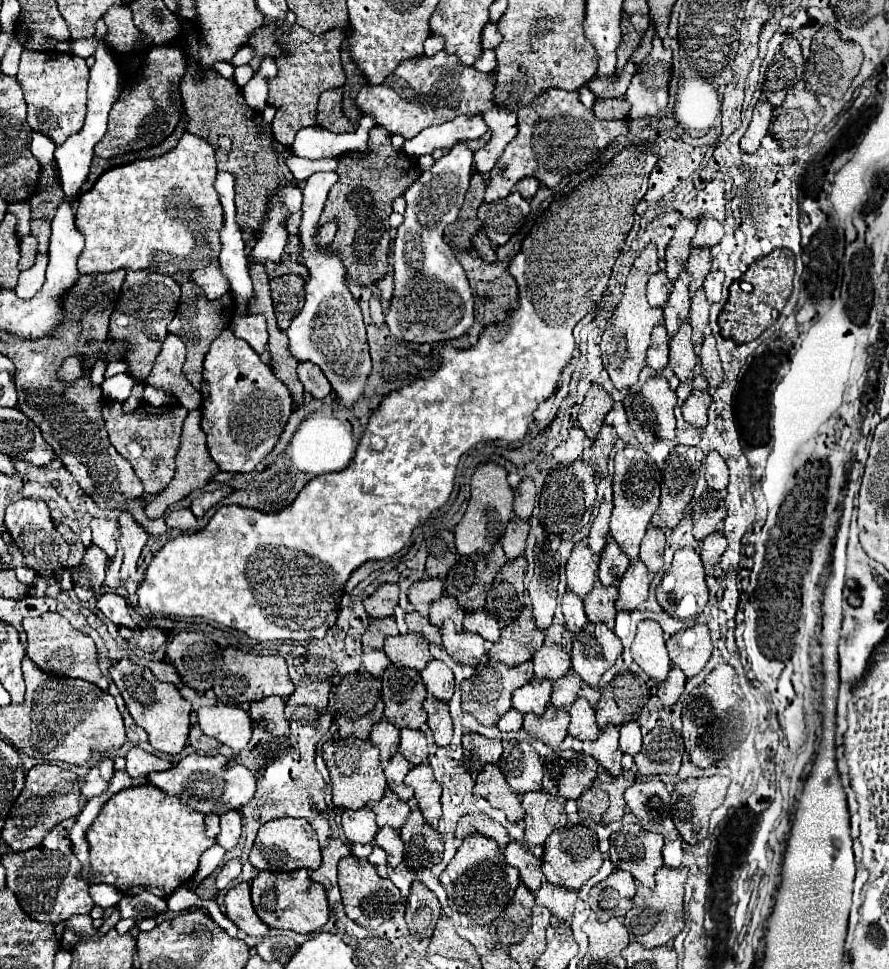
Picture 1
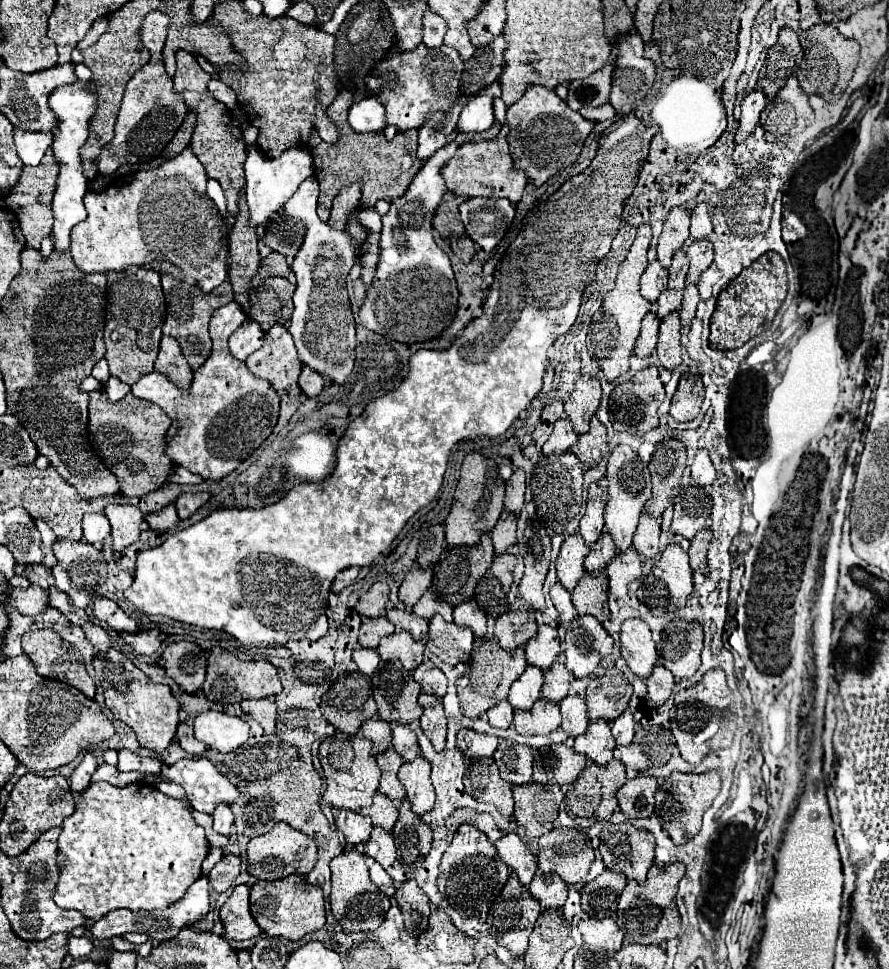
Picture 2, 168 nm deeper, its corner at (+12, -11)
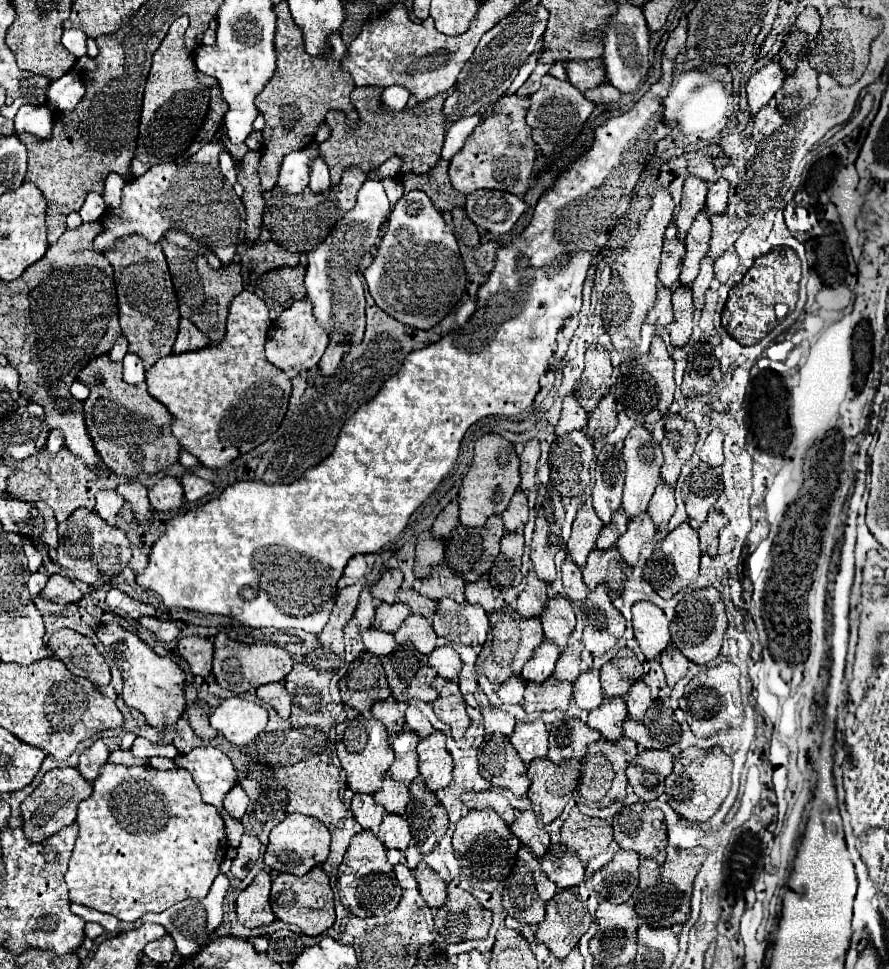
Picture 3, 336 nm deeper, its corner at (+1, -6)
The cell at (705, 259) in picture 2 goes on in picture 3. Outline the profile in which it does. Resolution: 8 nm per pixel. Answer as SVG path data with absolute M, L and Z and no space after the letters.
M716 214L716 216L710 216L710 224L712 224L710 256L716 260L730 246L734 246L740 232L744 230L744 222L738 220L738 218L730 218L726 214Z

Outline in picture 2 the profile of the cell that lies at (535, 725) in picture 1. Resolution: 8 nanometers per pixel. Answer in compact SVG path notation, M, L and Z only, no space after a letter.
M537 699L529 711L515 709L513 727L523 735L547 735L561 725L559 705L547 699Z

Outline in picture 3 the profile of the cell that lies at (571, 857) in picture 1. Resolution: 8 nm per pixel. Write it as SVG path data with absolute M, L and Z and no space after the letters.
M574 810L560 830L562 844L576 852L576 856L586 864L590 858L608 850L612 842L612 828L608 822L600 818L590 818L578 810Z

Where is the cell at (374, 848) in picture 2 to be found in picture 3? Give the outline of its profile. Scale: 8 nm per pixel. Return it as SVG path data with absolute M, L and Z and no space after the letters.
M386 814L384 816L384 820L380 824L380 830L378 830L378 838L382 840L386 850L390 850L390 848L406 850L408 842L412 840L408 822L398 814Z

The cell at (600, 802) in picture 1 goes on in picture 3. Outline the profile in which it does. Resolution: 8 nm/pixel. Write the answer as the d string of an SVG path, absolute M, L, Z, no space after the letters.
M600 738L598 742L588 746L588 754L582 760L582 778L578 784L578 796L588 808L606 808L612 802L622 802L626 798L626 774L624 770L636 758L636 742L630 738L620 738L618 742L610 742Z

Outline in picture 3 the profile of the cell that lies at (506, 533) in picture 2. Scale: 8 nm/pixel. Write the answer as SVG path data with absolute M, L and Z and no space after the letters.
M518 490L512 496L508 508L502 512L502 520L504 520L506 532L516 532L516 530L526 526L526 522L528 522L528 502L526 502L524 492Z

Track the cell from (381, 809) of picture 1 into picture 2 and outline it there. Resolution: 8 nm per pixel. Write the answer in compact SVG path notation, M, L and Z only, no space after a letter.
M375 793L373 803L369 807L363 807L359 813L369 815L373 819L373 825L381 825L383 829L389 829L389 831L393 829L397 815L399 815L395 801L389 799L387 795L383 795L383 793Z

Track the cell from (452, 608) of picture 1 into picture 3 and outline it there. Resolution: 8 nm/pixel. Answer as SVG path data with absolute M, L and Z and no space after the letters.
M440 564L432 570L430 578L422 582L420 594L428 596L430 600L442 600L444 596L448 596L456 600L458 604L462 604L464 602L464 582L456 578L446 564Z

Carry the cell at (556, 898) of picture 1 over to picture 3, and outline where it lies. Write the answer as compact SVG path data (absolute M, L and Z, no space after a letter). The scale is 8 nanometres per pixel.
M550 844L542 858L542 870L558 888L574 888L584 880L584 864L562 844Z

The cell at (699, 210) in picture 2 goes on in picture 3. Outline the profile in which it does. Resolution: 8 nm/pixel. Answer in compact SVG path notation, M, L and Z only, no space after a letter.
M718 180L710 184L708 196L706 196L706 214L712 216L712 214L726 212L726 202L728 202L728 182Z

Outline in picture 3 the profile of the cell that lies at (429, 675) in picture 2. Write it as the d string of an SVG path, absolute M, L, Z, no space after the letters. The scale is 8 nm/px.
M438 646L432 654L430 654L430 666L436 668L440 678L446 680L456 680L460 670L462 670L462 662L460 656L450 648L450 646Z

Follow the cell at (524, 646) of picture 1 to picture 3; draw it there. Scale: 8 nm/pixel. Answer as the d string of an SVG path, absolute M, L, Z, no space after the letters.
M528 572L526 588L518 594L516 612L524 618L540 618L546 602L548 602L546 584L542 580L538 580L538 576L534 572Z

